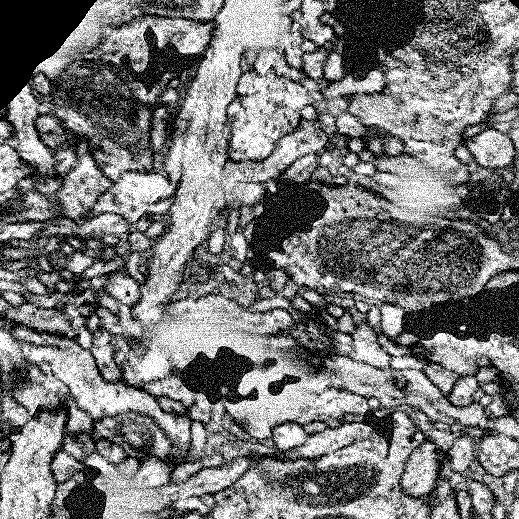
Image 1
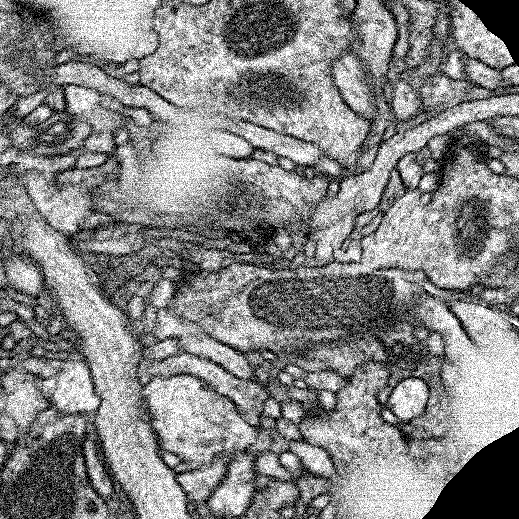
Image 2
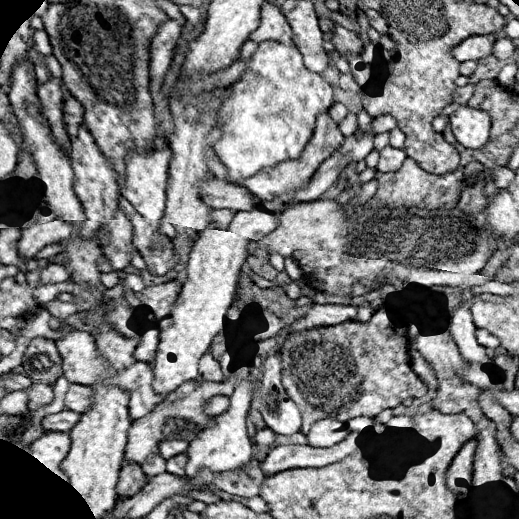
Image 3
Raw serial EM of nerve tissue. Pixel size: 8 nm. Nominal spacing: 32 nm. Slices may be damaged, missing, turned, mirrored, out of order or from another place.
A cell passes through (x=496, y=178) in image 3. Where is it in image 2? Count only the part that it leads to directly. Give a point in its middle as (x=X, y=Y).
(x=436, y=344)

